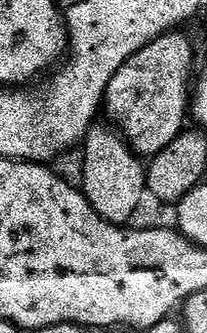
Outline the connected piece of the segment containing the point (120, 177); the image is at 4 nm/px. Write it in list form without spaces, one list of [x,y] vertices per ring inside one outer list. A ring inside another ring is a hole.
[[[92,126],[82,144],[82,150],[84,150],[82,190],[86,201],[90,201],[94,213],[98,213],[98,217],[102,217],[107,223],[128,225],[135,217],[140,202],[146,199],[148,190],[146,163],[132,150],[131,145],[119,130],[113,129],[111,126],[108,126],[109,128],[100,126]]]

